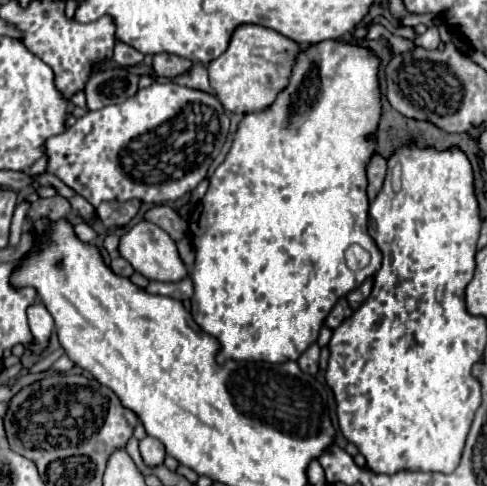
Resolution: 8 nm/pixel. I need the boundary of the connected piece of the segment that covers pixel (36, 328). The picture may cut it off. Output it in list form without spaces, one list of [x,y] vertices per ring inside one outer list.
[[[37,302],[29,308],[29,328],[33,332],[33,342],[27,346],[31,352],[41,352],[47,346],[47,340],[53,332],[53,318],[47,316],[47,308]]]

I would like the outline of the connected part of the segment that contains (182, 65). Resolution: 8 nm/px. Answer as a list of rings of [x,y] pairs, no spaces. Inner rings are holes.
[[[155,54],[153,64],[155,64],[153,70],[157,72],[157,76],[163,76],[163,78],[177,78],[177,76],[189,72],[193,66],[191,60],[179,58],[173,54]]]

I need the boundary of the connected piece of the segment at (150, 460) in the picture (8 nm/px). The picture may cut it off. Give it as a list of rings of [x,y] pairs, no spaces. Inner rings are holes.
[[[147,436],[139,442],[139,450],[141,450],[141,458],[143,462],[149,466],[149,468],[155,468],[155,466],[161,466],[163,460],[165,460],[165,446],[153,438],[153,436]]]

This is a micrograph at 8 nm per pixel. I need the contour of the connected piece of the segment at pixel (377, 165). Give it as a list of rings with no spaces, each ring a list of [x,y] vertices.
[[[375,154],[367,166],[367,178],[369,178],[369,186],[367,186],[367,196],[369,200],[375,198],[375,194],[379,194],[381,186],[383,186],[383,178],[387,172],[387,160],[379,154]]]

